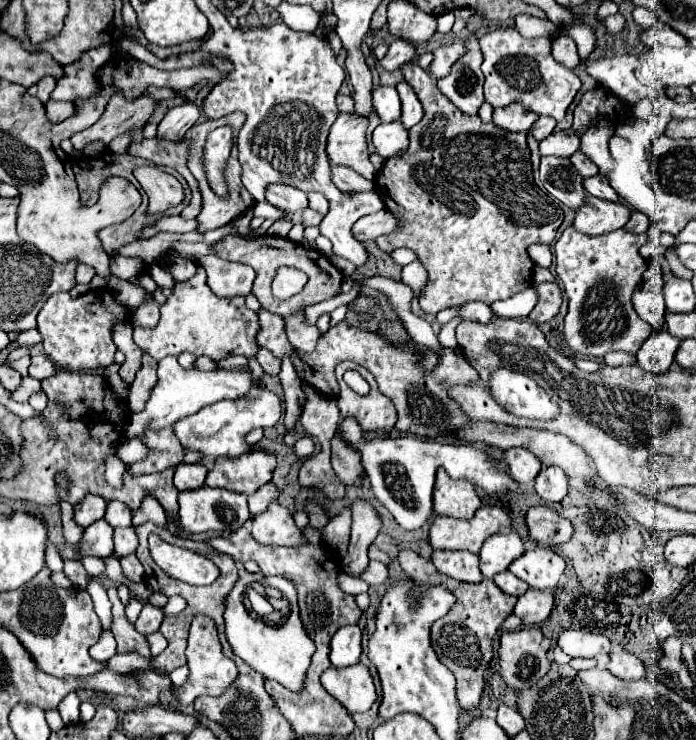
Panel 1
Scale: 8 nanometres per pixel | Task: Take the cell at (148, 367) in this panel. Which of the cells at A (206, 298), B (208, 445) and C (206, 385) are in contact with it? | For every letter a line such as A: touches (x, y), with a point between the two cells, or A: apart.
A: touches (150, 355)
B: apart
C: touches (150, 391)

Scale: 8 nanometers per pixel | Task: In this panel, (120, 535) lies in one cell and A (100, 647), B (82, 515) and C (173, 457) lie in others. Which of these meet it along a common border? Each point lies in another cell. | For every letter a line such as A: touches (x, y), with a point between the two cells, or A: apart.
A: apart
B: apart
C: apart

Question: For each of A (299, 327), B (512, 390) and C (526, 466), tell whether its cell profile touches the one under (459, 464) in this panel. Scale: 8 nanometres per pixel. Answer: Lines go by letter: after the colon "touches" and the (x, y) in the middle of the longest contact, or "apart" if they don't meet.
A: apart
B: apart
C: touches (511, 476)

